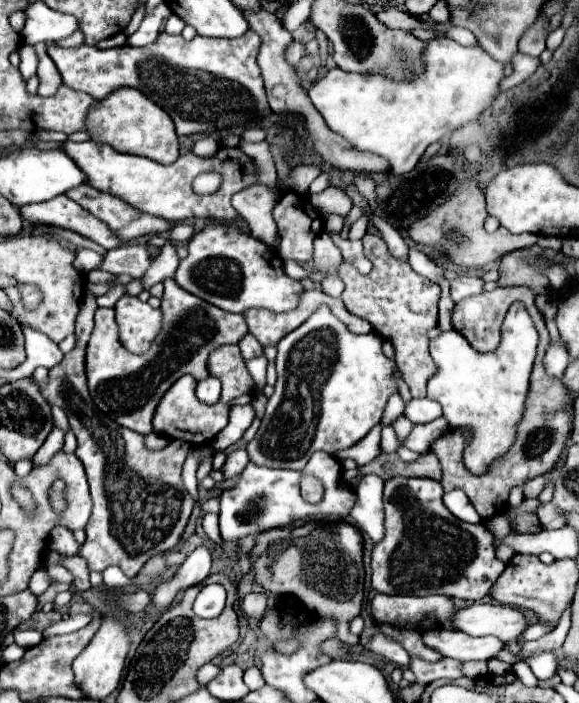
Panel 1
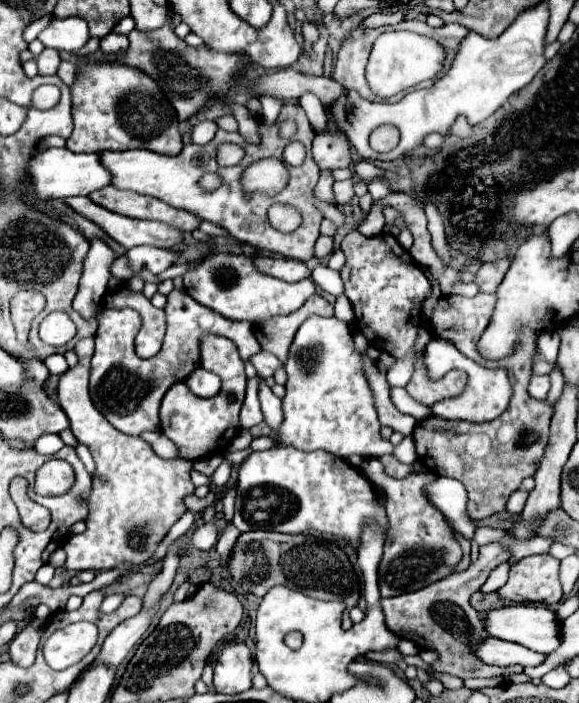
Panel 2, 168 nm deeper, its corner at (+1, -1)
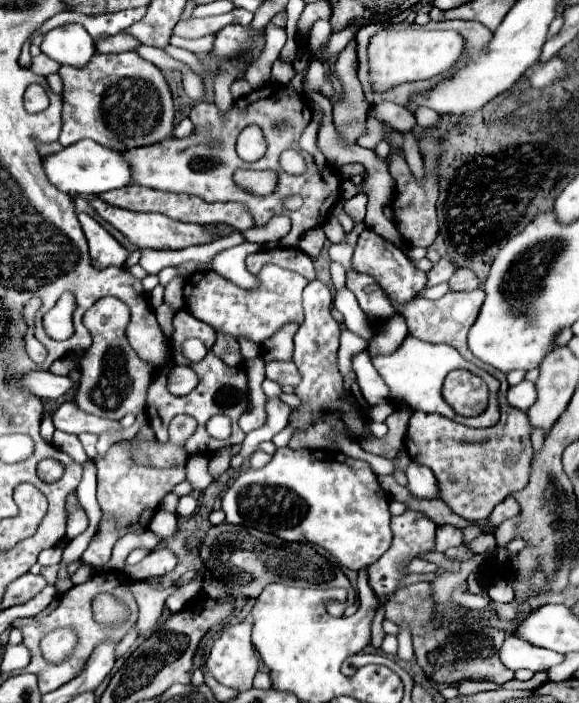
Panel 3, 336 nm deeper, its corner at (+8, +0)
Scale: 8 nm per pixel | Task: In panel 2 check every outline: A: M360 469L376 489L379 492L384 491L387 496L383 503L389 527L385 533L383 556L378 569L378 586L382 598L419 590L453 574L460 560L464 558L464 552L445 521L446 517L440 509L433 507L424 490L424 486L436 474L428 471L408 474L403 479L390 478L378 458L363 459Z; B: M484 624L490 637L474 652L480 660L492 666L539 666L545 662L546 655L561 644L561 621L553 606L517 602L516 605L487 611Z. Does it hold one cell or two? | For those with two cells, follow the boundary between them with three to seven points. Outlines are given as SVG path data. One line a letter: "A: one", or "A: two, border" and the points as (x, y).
A: one
B: two, border (490, 637), (494, 636), (514, 641), (545, 655)

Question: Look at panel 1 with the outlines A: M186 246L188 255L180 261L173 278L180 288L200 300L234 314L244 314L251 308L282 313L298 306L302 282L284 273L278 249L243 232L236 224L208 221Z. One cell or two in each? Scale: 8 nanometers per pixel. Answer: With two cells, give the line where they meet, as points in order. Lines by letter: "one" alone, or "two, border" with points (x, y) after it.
A: one

